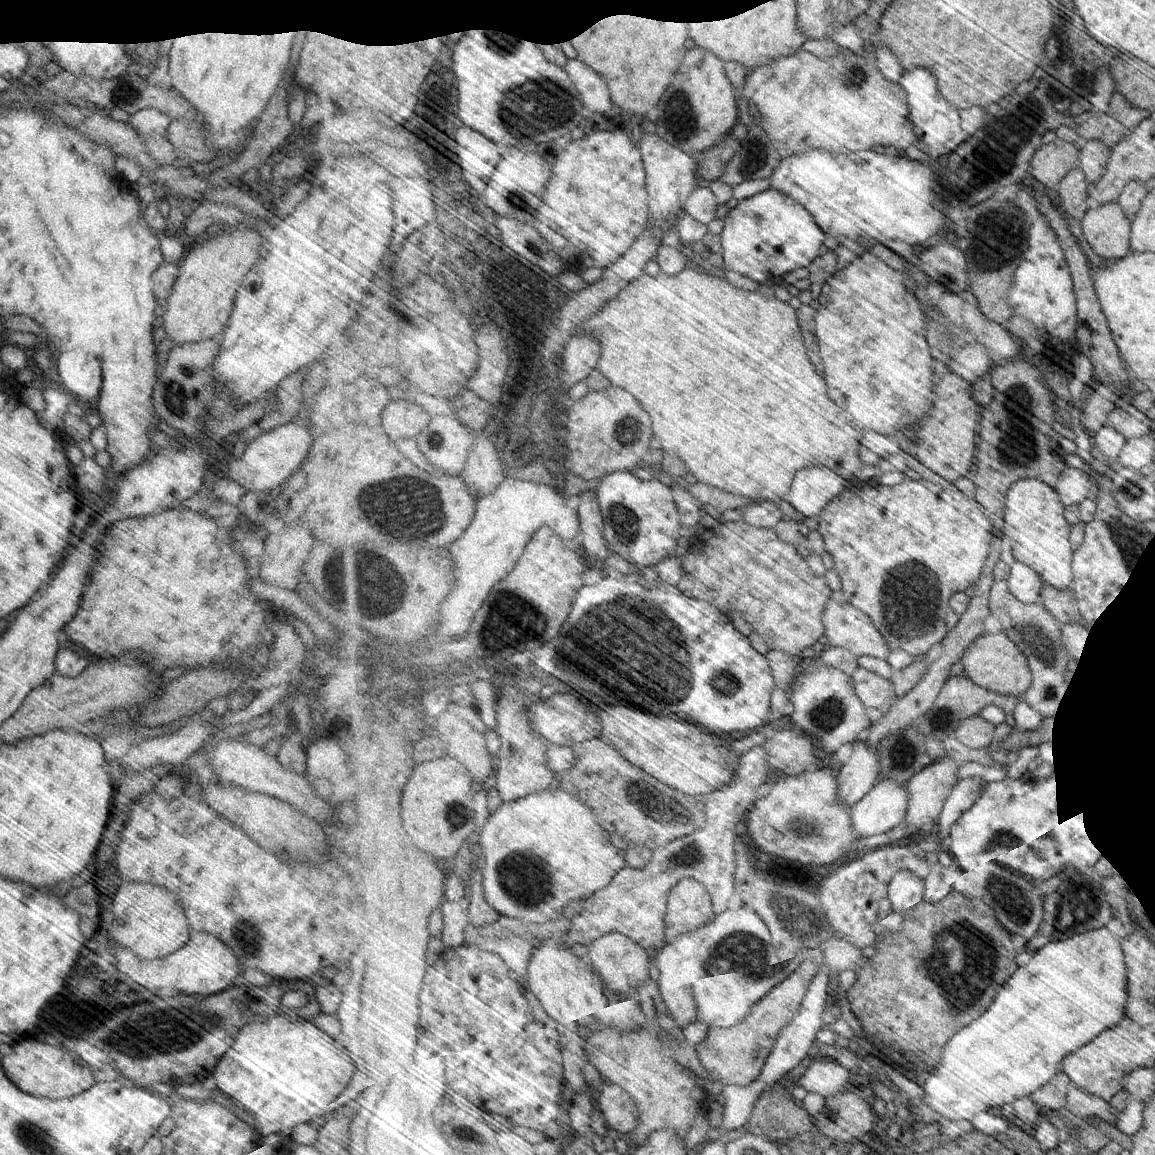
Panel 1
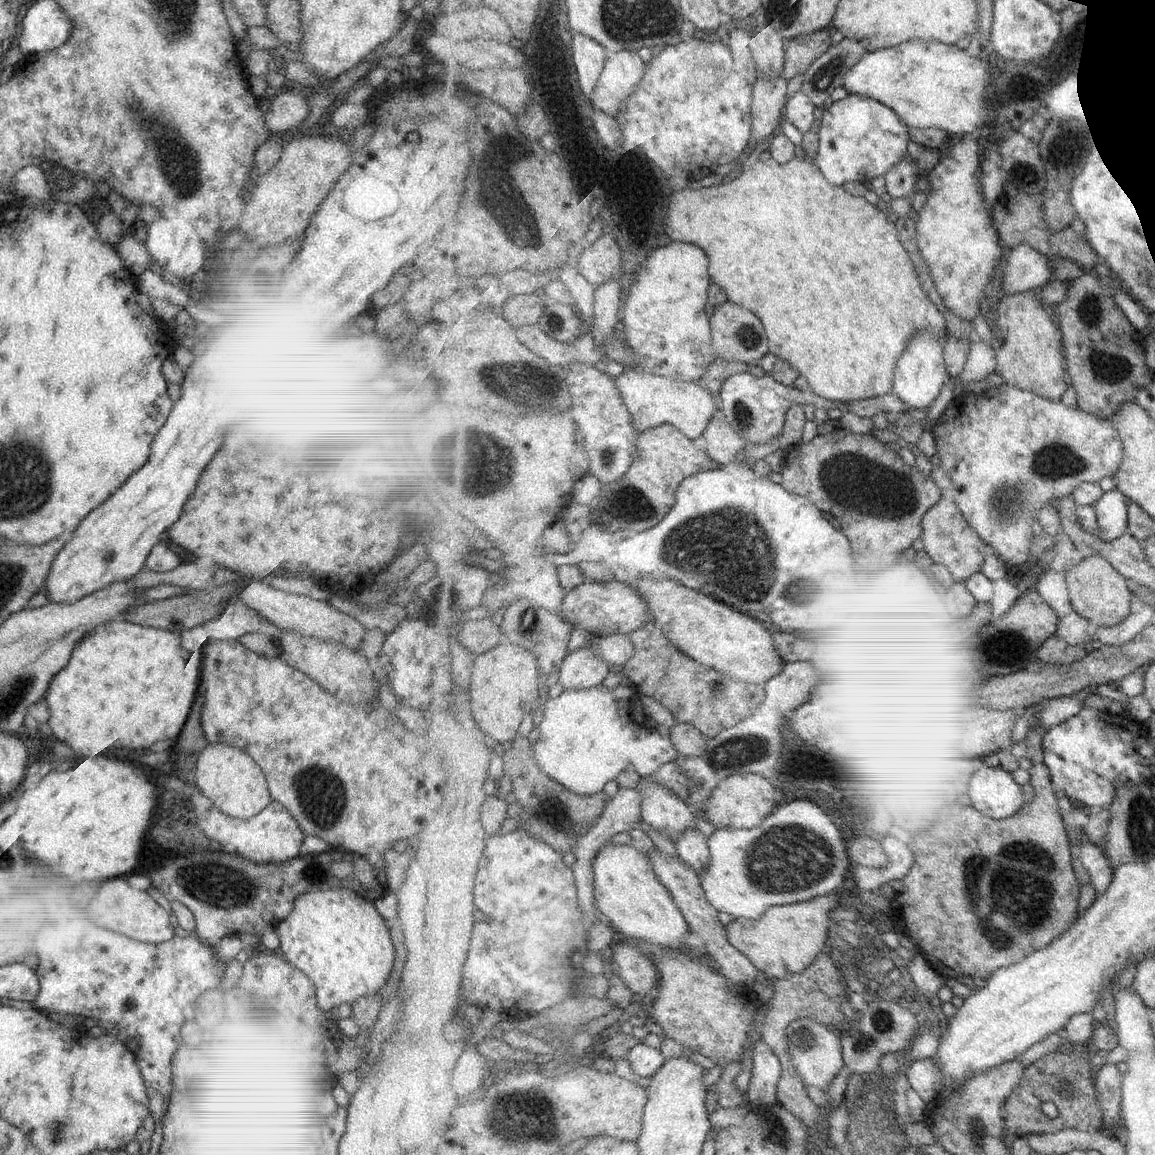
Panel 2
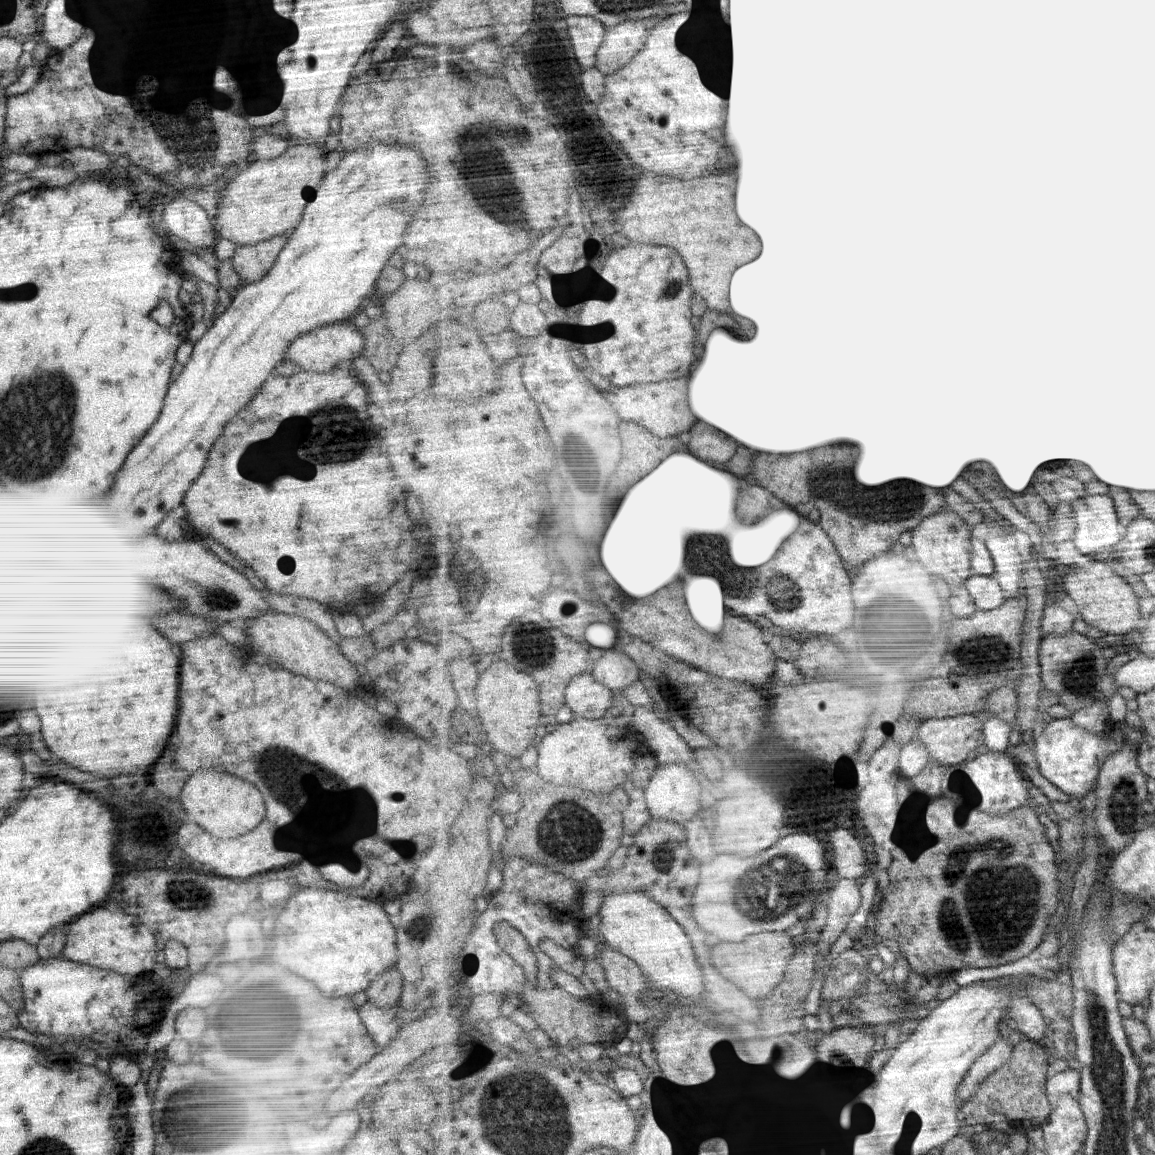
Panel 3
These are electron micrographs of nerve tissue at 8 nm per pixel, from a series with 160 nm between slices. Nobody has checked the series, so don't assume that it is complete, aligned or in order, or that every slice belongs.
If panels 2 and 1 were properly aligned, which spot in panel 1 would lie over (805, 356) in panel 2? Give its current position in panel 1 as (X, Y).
(689, 453)

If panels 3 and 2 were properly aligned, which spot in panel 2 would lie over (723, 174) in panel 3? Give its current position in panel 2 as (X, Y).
(726, 176)

